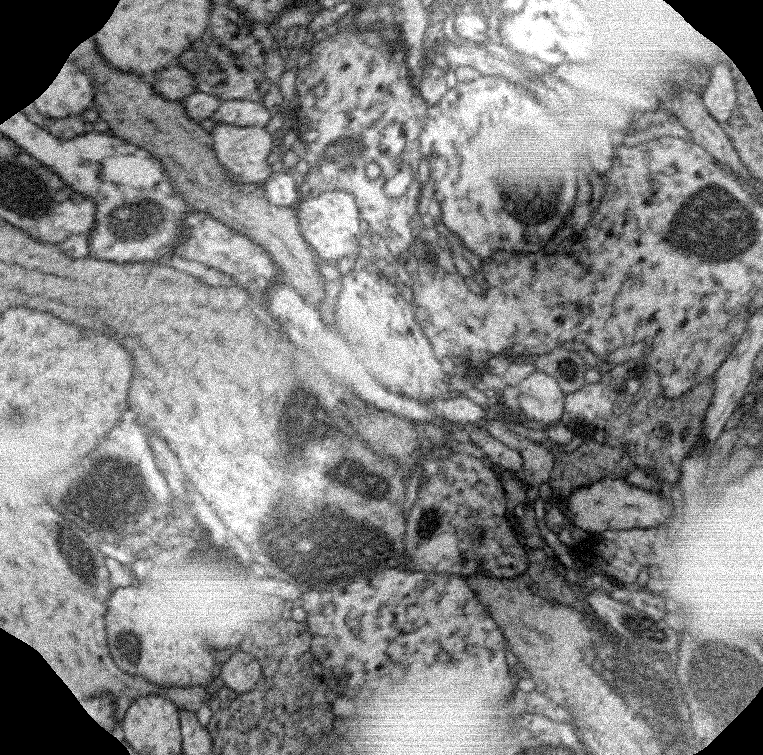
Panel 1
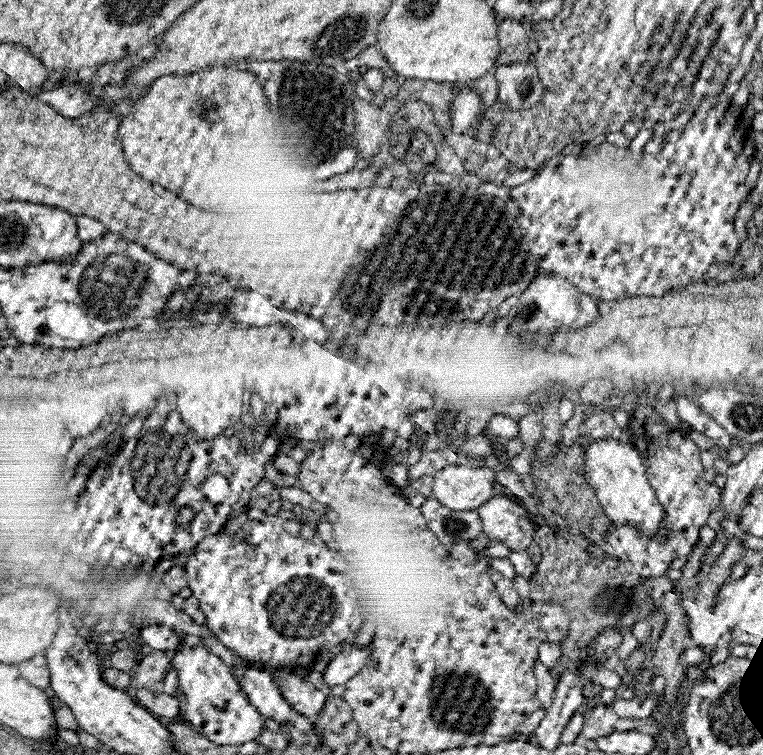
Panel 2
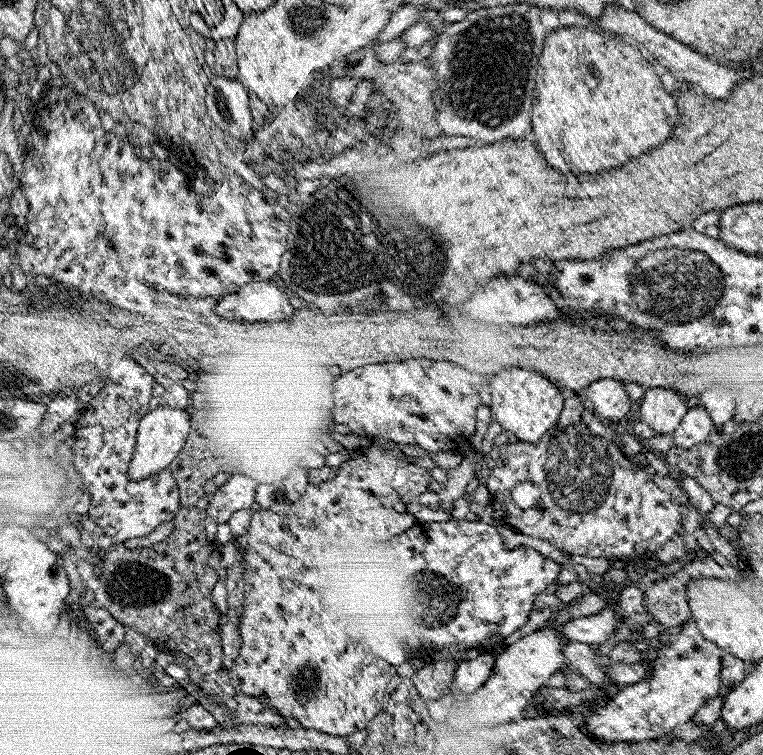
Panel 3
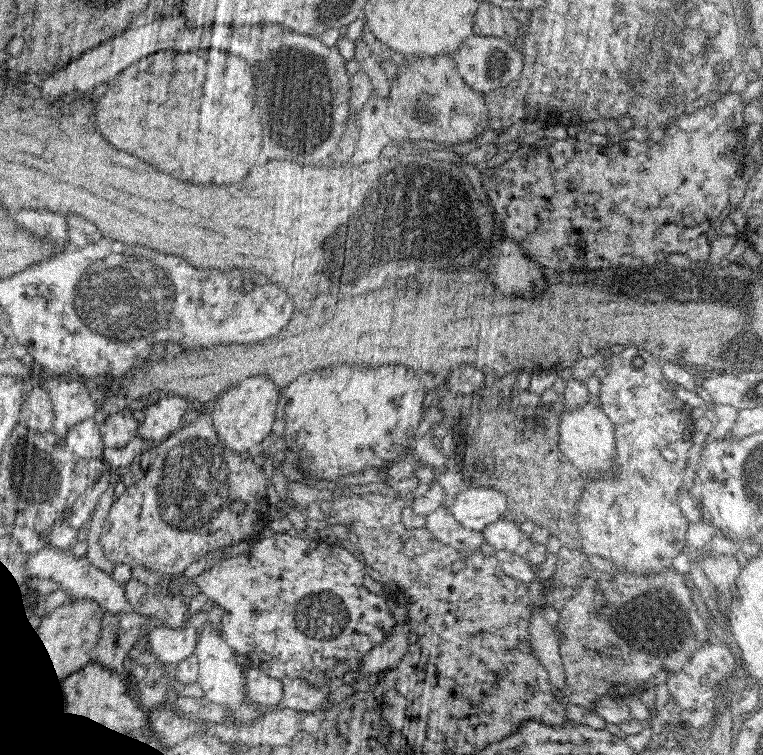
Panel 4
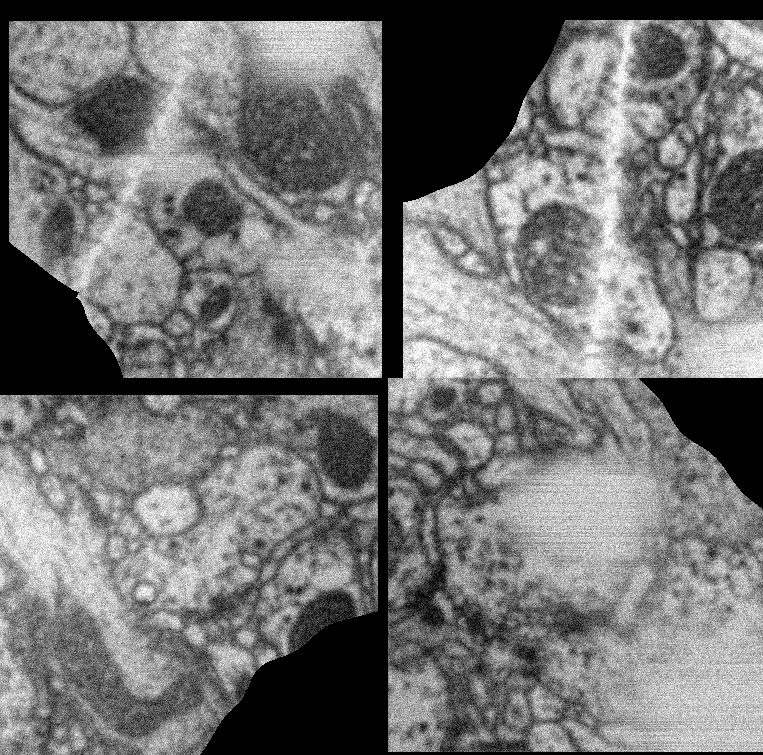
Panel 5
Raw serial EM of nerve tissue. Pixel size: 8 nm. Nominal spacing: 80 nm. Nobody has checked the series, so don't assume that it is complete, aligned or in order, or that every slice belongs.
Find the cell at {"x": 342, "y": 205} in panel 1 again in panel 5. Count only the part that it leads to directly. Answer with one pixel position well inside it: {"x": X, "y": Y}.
{"x": 722, "y": 277}

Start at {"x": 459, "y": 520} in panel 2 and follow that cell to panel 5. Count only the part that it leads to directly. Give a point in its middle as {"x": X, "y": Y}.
{"x": 546, "y": 705}

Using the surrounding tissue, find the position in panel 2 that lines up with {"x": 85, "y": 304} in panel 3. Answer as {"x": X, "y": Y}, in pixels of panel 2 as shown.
{"x": 672, "y": 285}

